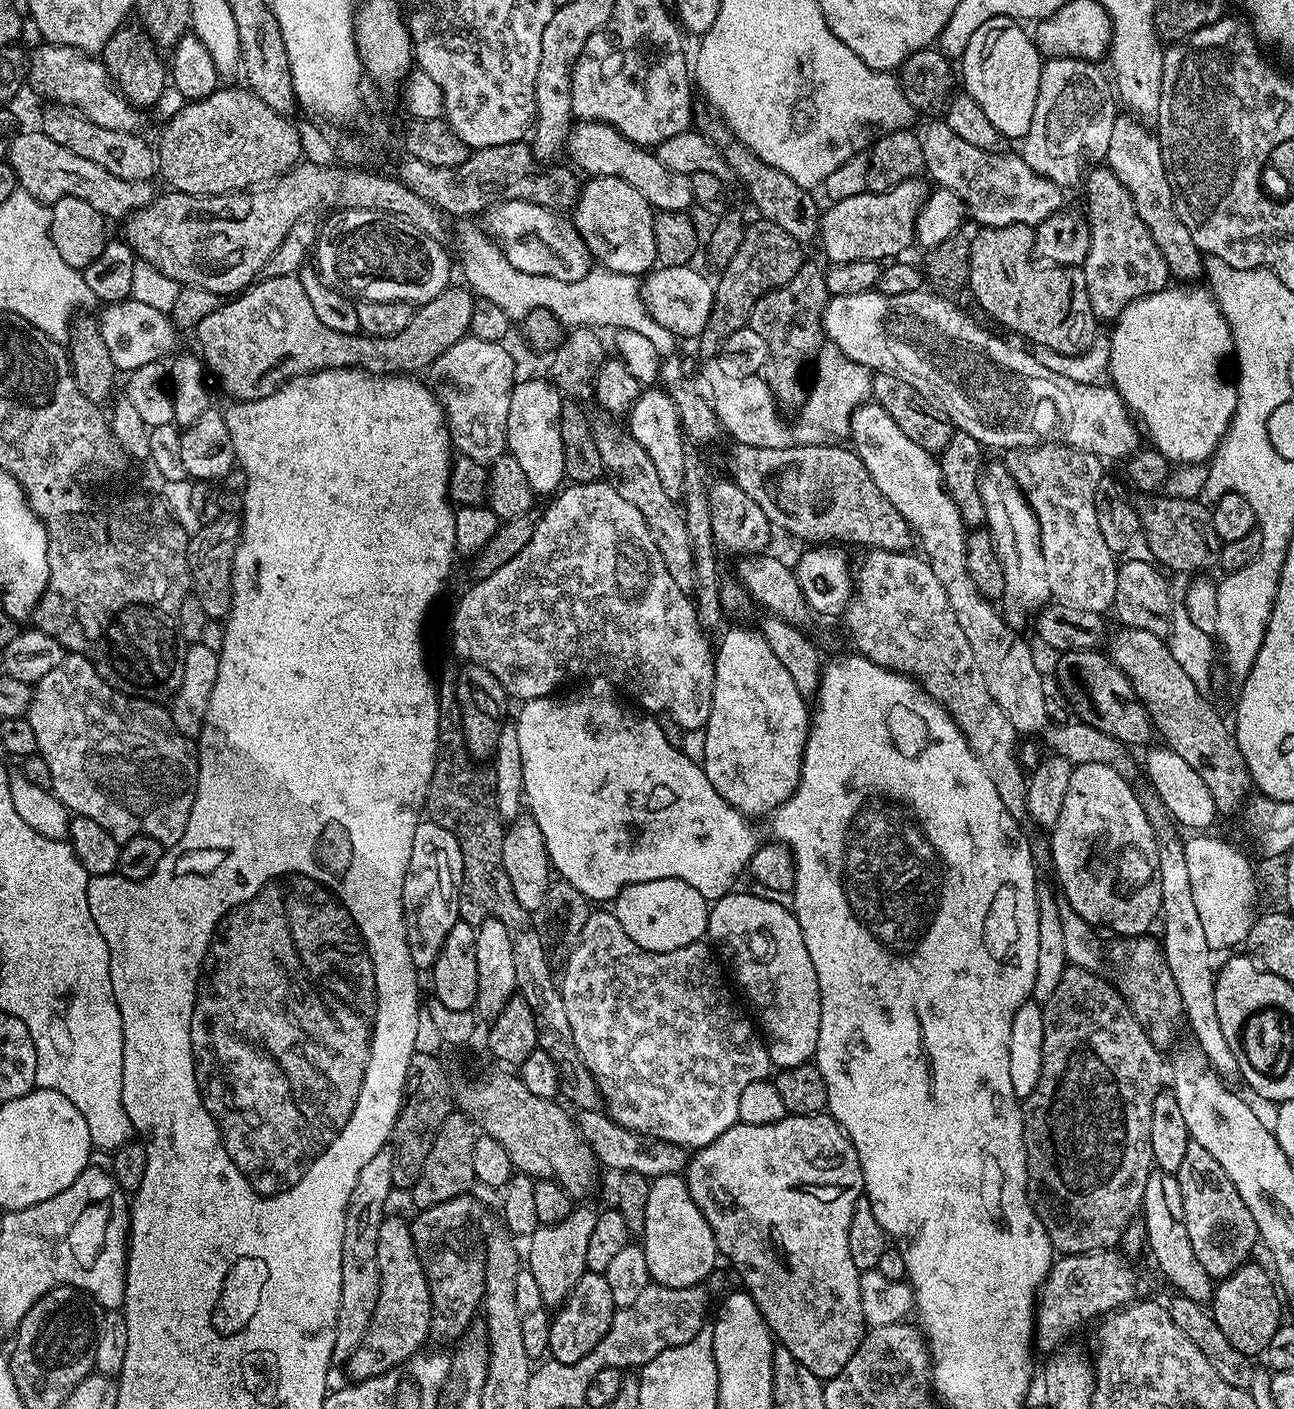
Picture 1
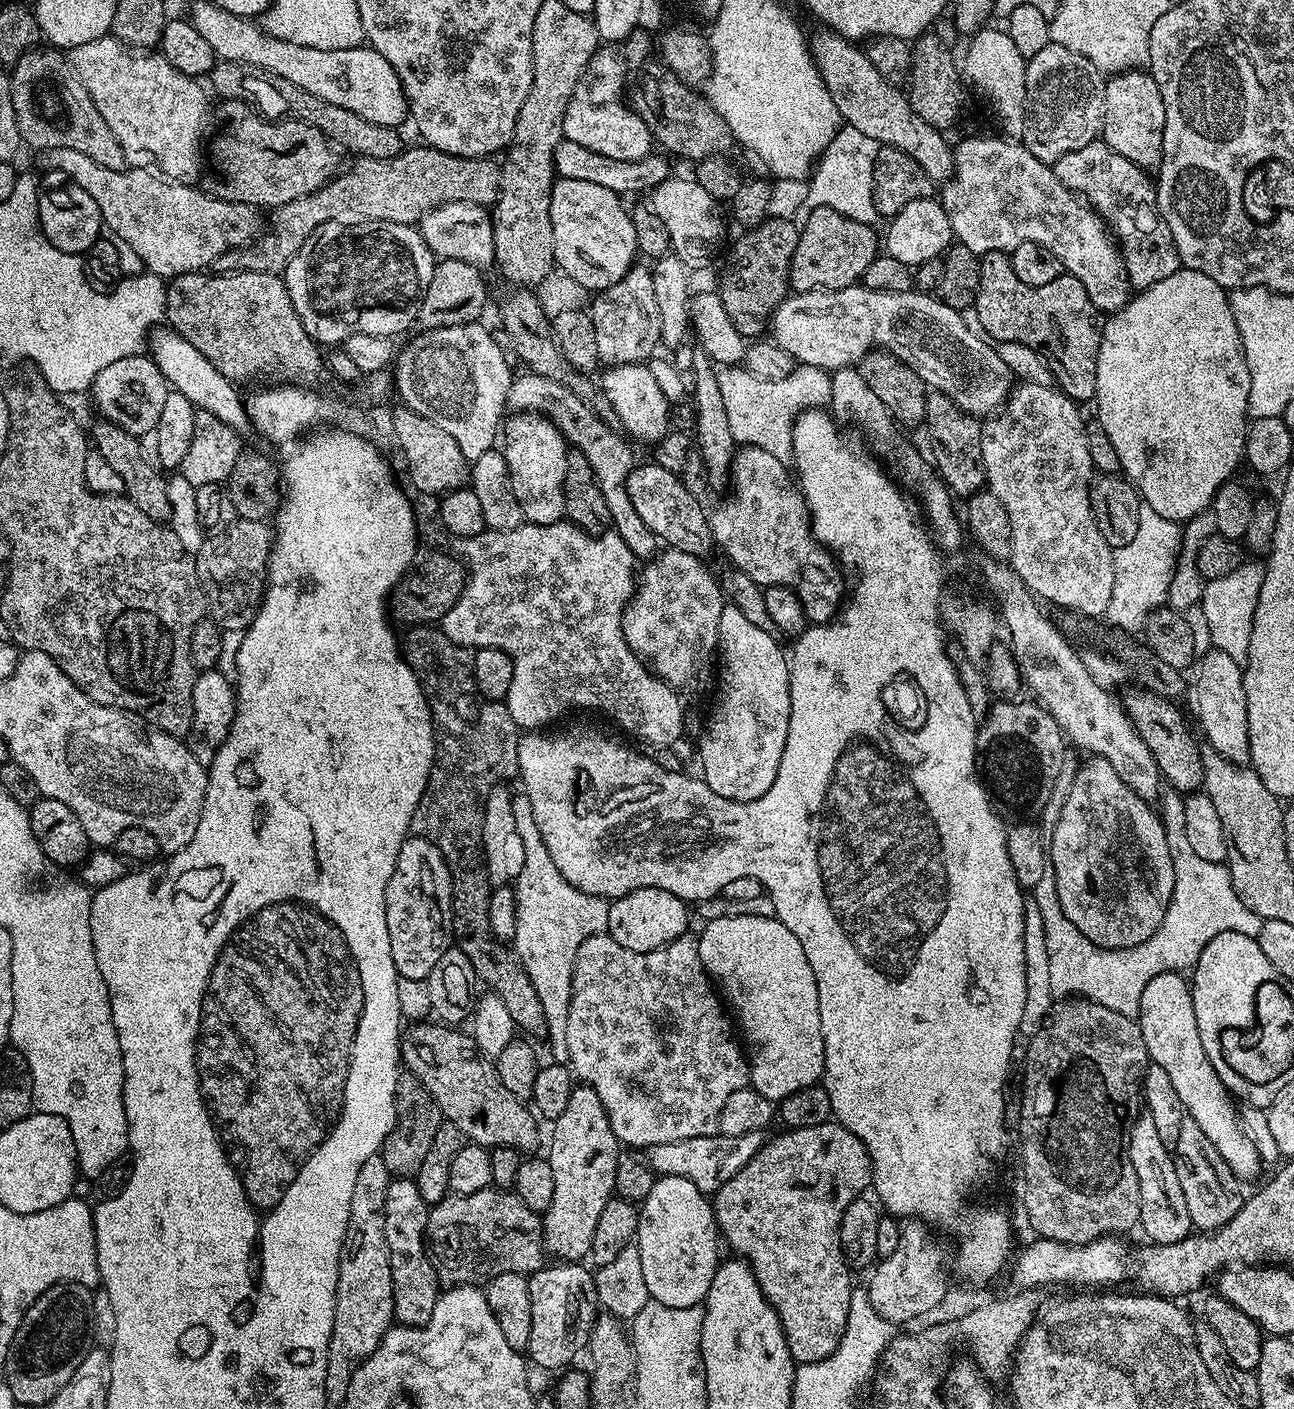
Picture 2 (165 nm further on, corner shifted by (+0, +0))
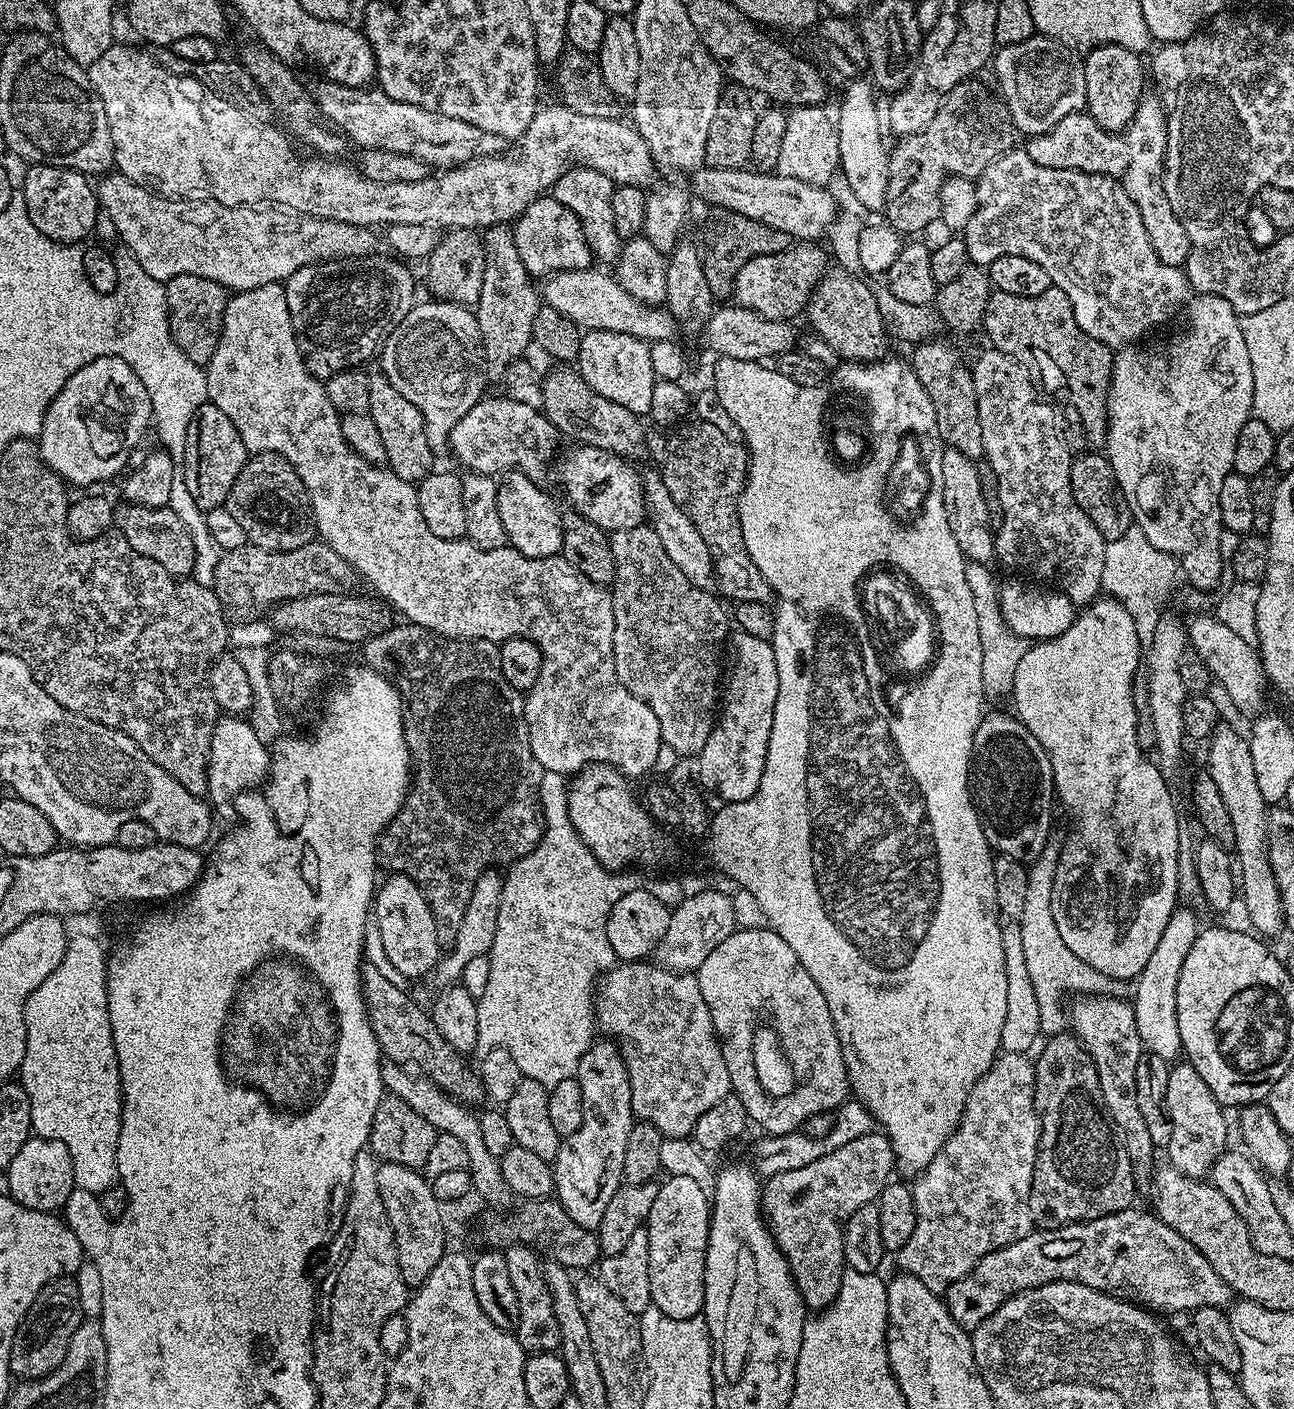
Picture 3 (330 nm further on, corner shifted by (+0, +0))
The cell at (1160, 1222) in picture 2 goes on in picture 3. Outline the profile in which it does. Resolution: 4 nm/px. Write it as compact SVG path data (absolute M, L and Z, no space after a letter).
M1081 996L1073 999L1070 1004L1070 1032L1090 1054L1090 1058L1098 1070L1098 1082L1102 1086L1104 1109L1112 1120L1112 1126L1121 1148L1126 1150L1126 1154L1130 1158L1132 1173L1136 1176L1137 1185L1147 1185L1154 1172L1152 1155L1157 1155L1158 1150L1154 1146L1154 1142L1150 1142L1150 1130L1142 1118L1142 1110L1138 1110L1138 1058L1144 1055L1146 1049L1138 1034L1131 1003L1127 999L1117 996Z

